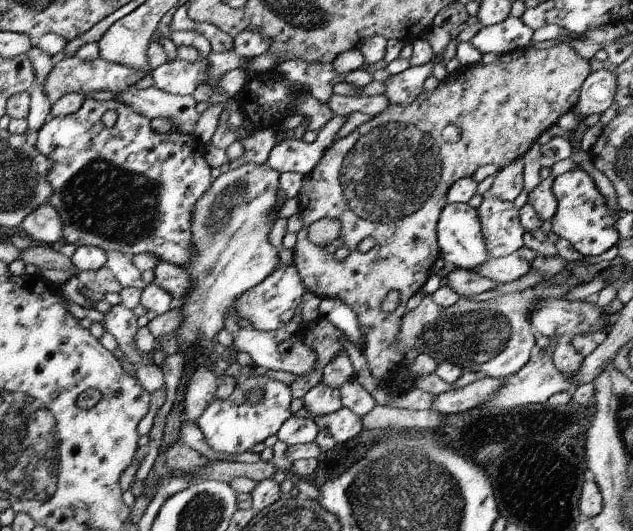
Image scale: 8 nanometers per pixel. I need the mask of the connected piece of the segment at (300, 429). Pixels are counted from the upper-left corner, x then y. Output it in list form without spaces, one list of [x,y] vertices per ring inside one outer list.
[[[299,413],[292,415],[276,433],[279,441],[287,443],[288,446],[310,444],[316,440],[319,426],[315,424],[314,418],[309,414]]]

